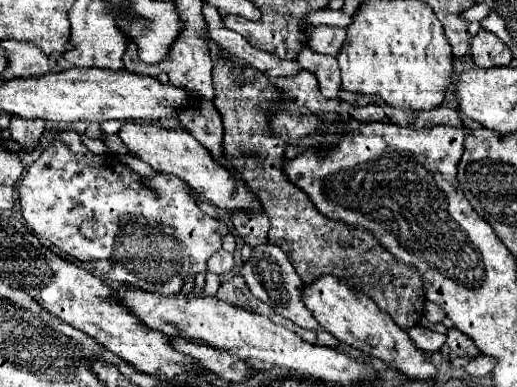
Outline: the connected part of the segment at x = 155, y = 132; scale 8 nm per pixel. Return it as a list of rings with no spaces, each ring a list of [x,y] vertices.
[[[126,122],[122,124],[118,136],[122,142],[128,146],[128,150],[150,164],[156,172],[160,174],[174,174],[190,184],[190,188],[200,196],[212,202],[218,208],[224,210],[258,210],[260,202],[252,192],[244,186],[244,182],[238,182],[222,164],[218,164],[212,154],[198,142],[186,128],[162,128],[156,124],[136,124],[136,122]]]

